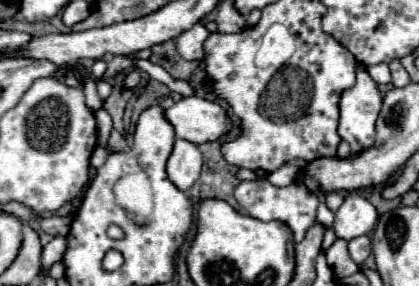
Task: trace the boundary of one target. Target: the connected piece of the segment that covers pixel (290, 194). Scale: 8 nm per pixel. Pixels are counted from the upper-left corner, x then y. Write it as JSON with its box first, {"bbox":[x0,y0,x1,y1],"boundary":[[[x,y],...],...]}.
{"bbox":[233,180,319,244],"boundary":[[[243,180],[235,188],[233,196],[239,202],[239,206],[243,208],[243,212],[253,216],[253,218],[283,220],[293,230],[293,242],[295,244],[299,244],[303,240],[305,232],[315,224],[315,212],[317,212],[319,200],[317,200],[317,194],[313,194],[301,180],[297,180],[285,188],[273,186],[269,180]]]}

